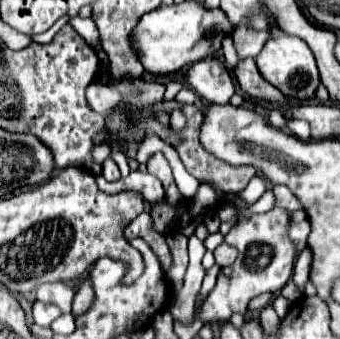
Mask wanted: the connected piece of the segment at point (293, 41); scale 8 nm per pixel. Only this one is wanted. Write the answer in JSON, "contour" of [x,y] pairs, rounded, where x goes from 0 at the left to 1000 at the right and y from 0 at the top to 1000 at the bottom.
{"contour":[[[829,94],[806,100],[800,112],[788,112],[782,136],[753,165],[753,189],[771,230],[788,236],[800,254],[812,254],[847,289],[876,289],[894,301],[918,289],[929,277],[929,260],[941,254],[941,218],[935,218],[918,147],[882,112],[865,112]]]}

